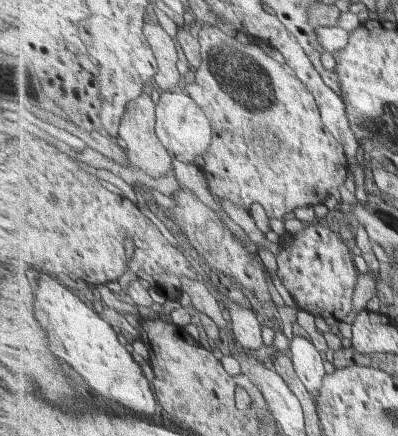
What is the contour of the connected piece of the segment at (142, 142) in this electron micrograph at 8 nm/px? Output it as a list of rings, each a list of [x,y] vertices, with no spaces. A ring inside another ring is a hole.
[[[143,94],[132,100],[127,107],[127,112],[121,120],[119,136],[127,145],[126,154],[131,164],[153,178],[165,178],[174,170],[173,158],[175,157],[161,140],[157,130],[157,107],[151,95]]]

